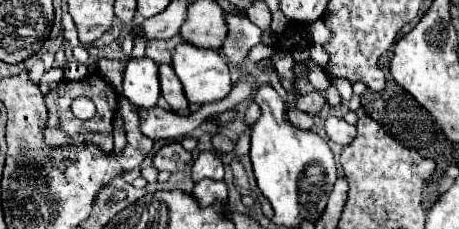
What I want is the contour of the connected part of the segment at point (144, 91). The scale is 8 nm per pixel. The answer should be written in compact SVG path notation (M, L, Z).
M143 56L143 58L131 58L125 70L123 80L123 94L139 108L149 108L157 104L159 98L159 78L157 78L159 66Z

